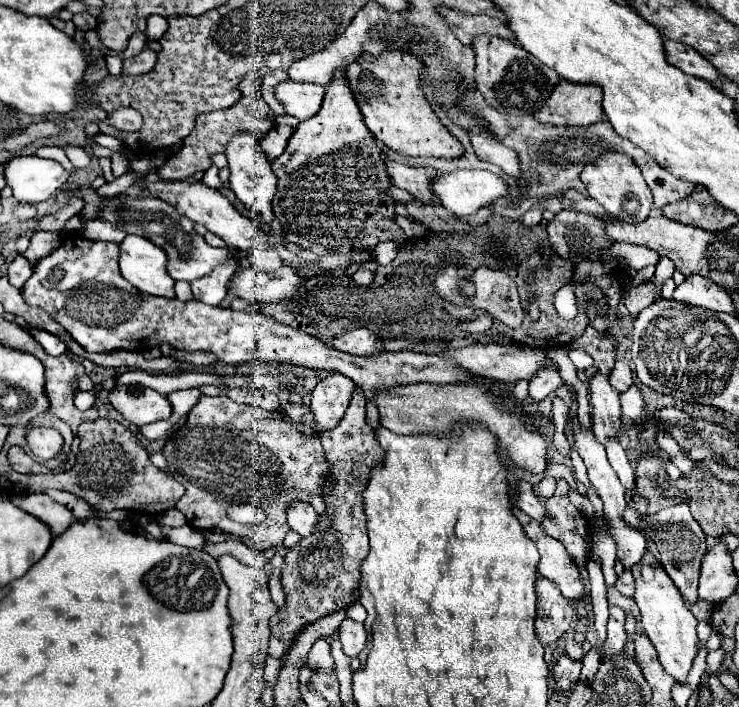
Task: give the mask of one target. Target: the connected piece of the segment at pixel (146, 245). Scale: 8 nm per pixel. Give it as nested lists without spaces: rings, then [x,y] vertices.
[[[126,235],[120,243],[120,273],[136,289],[158,295],[174,297],[174,281],[166,273],[166,253],[152,241],[140,235]]]

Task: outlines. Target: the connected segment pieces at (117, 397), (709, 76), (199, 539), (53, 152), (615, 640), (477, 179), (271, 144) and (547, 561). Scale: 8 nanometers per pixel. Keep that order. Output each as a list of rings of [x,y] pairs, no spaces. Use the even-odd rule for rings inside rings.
[[[116,385],[110,391],[108,399],[122,417],[126,409],[128,423],[132,425],[148,425],[172,415],[170,401],[154,389],[142,385]]]
[[[664,41],[664,53],[666,53],[666,61],[674,67],[678,67],[680,71],[688,73],[688,75],[696,75],[700,79],[706,79],[710,83],[714,83],[718,79],[718,71],[712,67],[710,61],[704,61],[704,57],[700,57],[700,53],[696,53],[694,49],[688,49],[688,45],[680,45],[676,41]]]
[[[160,525],[160,529],[162,529],[164,539],[168,539],[168,541],[172,541],[172,543],[178,543],[178,545],[186,545],[186,547],[202,549],[202,545],[206,543],[204,535],[202,535],[198,529],[190,527],[190,525],[184,525],[184,527],[178,527],[178,529]]]
[[[40,147],[40,149],[36,149],[36,155],[40,155],[40,157],[50,157],[50,159],[56,159],[56,161],[60,161],[68,171],[74,171],[74,167],[72,167],[72,163],[68,161],[68,157],[64,155],[64,151],[60,149],[60,147]]]
[[[610,605],[610,619],[608,619],[608,639],[604,643],[604,655],[620,655],[622,647],[626,643],[626,631],[624,631],[624,611],[616,605]]]
[[[470,169],[440,173],[430,187],[440,205],[456,217],[474,215],[486,203],[508,193],[508,185],[498,175]]]
[[[276,123],[276,125],[264,135],[264,139],[260,141],[264,153],[266,153],[270,159],[280,157],[282,151],[286,149],[286,143],[288,143],[290,135],[292,135],[292,127],[288,127],[288,125],[278,125],[278,123]]]
[[[514,507],[514,513],[516,513],[518,521],[522,523],[526,535],[536,543],[536,547],[540,551],[540,563],[538,563],[540,575],[546,577],[548,581],[554,581],[566,599],[578,599],[582,603],[588,603],[586,601],[588,593],[584,589],[580,571],[578,571],[576,563],[572,561],[572,557],[568,555],[566,547],[560,541],[556,541],[554,537],[550,537],[548,533],[544,533],[540,523],[530,519],[528,515],[524,515],[520,509]]]

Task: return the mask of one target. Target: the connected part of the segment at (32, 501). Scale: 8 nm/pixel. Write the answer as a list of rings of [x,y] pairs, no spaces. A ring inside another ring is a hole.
[[[30,493],[30,495],[16,495],[12,497],[12,503],[20,509],[24,509],[26,513],[38,517],[40,521],[44,521],[46,525],[50,525],[54,535],[60,535],[64,529],[70,527],[72,523],[72,513],[56,503],[54,499],[50,499],[46,493]]]

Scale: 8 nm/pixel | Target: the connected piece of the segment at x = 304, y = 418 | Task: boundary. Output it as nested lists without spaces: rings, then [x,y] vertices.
[[[288,397],[284,399],[284,401],[280,401],[280,407],[282,407],[282,411],[286,413],[286,415],[290,415],[294,421],[298,421],[298,423],[304,423],[304,425],[314,425],[314,417],[312,417],[312,411],[308,409],[308,407],[304,407],[304,405],[292,405],[292,403],[288,403]]]

